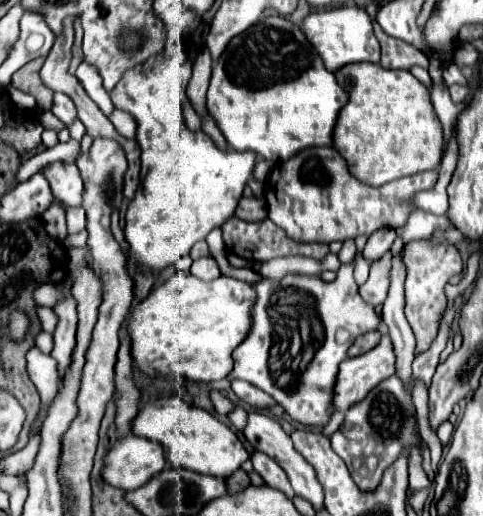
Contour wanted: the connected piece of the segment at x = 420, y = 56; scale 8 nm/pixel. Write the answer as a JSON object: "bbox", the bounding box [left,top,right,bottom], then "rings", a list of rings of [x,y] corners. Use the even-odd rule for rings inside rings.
{"bbox":[373,21,429,71],"rings":[[[373,21],[373,29],[375,29],[375,37],[381,45],[381,65],[387,69],[405,69],[409,71],[413,65],[421,65],[427,69],[429,59],[425,57],[423,51],[419,51],[417,47],[395,39],[387,33],[383,33],[383,29],[377,25],[377,21]]]}

